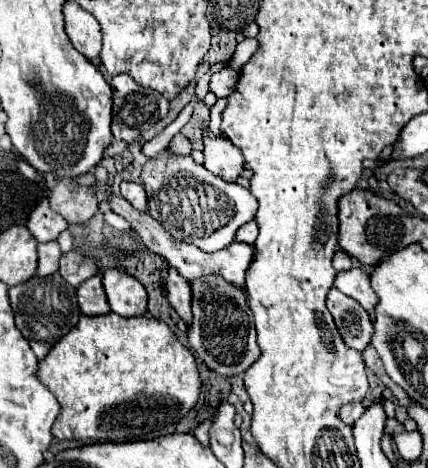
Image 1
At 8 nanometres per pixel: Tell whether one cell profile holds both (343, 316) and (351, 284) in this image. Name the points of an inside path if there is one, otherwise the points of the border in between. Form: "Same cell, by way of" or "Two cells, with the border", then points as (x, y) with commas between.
Two cells, with the border (333, 286), (342, 291), (342, 293), (349, 295), (352, 299), (355, 299), (355, 302), (358, 302), (363, 307), (363, 310), (367, 311), (373, 322)

